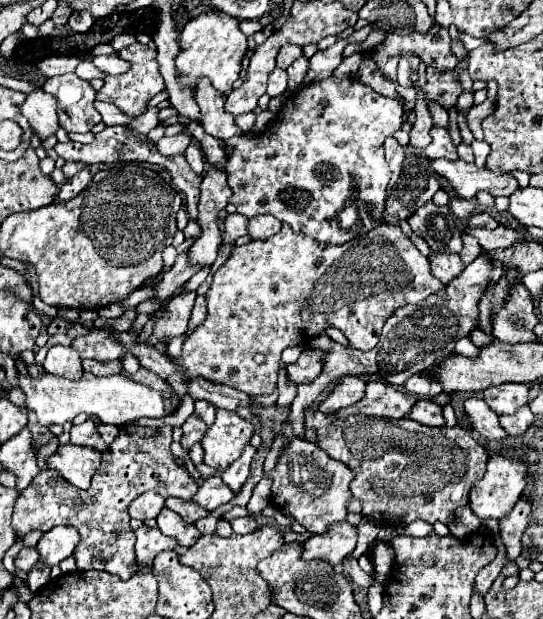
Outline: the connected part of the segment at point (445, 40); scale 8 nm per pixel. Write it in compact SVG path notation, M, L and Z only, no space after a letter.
M433 23L431 31L427 33L389 33L387 39L375 47L375 51L369 51L369 55L383 69L391 55L401 55L405 51L417 53L425 65L433 65L441 71L451 71L457 65L457 59L451 53L451 37L447 33L447 27L441 27L439 23Z

